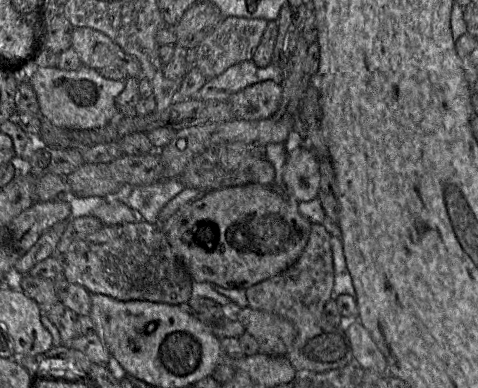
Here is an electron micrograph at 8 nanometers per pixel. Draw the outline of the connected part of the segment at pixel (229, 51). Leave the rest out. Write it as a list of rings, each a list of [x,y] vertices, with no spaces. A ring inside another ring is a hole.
[[[232,16],[224,18],[196,48],[195,66],[208,80],[211,80],[237,63],[252,60],[267,25],[268,21],[260,18],[248,19]]]

